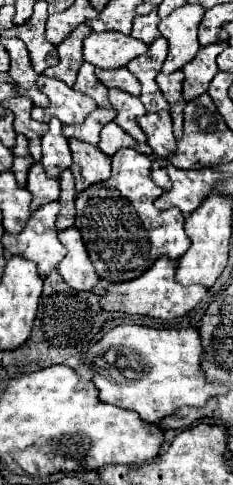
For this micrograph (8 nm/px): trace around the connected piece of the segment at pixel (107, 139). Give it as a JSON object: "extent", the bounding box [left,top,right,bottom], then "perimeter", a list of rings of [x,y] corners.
{"extent":[99,122,151,156],"perimeter":[[[109,122],[107,126],[103,126],[101,130],[101,140],[99,140],[99,150],[103,150],[107,156],[113,156],[119,148],[133,148],[137,152],[143,154],[151,154],[149,144],[145,142],[135,142],[135,138],[131,138],[127,132],[123,132],[115,122]]]}

